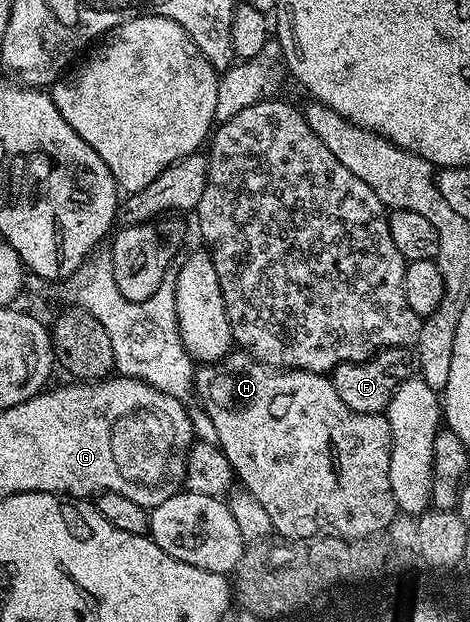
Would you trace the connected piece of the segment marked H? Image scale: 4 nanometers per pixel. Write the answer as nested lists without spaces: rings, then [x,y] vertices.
[[[239,348],[227,355],[214,367],[215,375],[212,376],[210,369],[203,368],[198,371],[197,378],[200,383],[207,382],[207,391],[203,394],[203,402],[207,405],[207,418],[211,421],[211,426],[215,429],[214,437],[217,439],[217,445],[222,450],[224,456],[229,460],[229,464],[235,469],[235,477],[241,483],[242,489],[251,494],[252,503],[256,507],[259,506],[267,513],[267,518],[271,521],[271,526],[276,530],[278,537],[283,540],[306,540],[316,536],[334,536],[336,538],[360,538],[361,536],[369,536],[370,534],[383,534],[386,526],[390,524],[394,518],[397,518],[395,509],[395,501],[393,500],[393,488],[389,488],[389,452],[391,451],[391,433],[389,432],[389,420],[386,413],[382,414],[366,414],[365,412],[353,412],[353,408],[349,408],[349,404],[343,403],[341,396],[337,396],[337,388],[333,388],[330,377],[325,374],[314,374],[313,372],[305,372],[304,370],[277,370],[274,366],[266,366],[263,362],[255,361],[252,354],[246,350]]]

